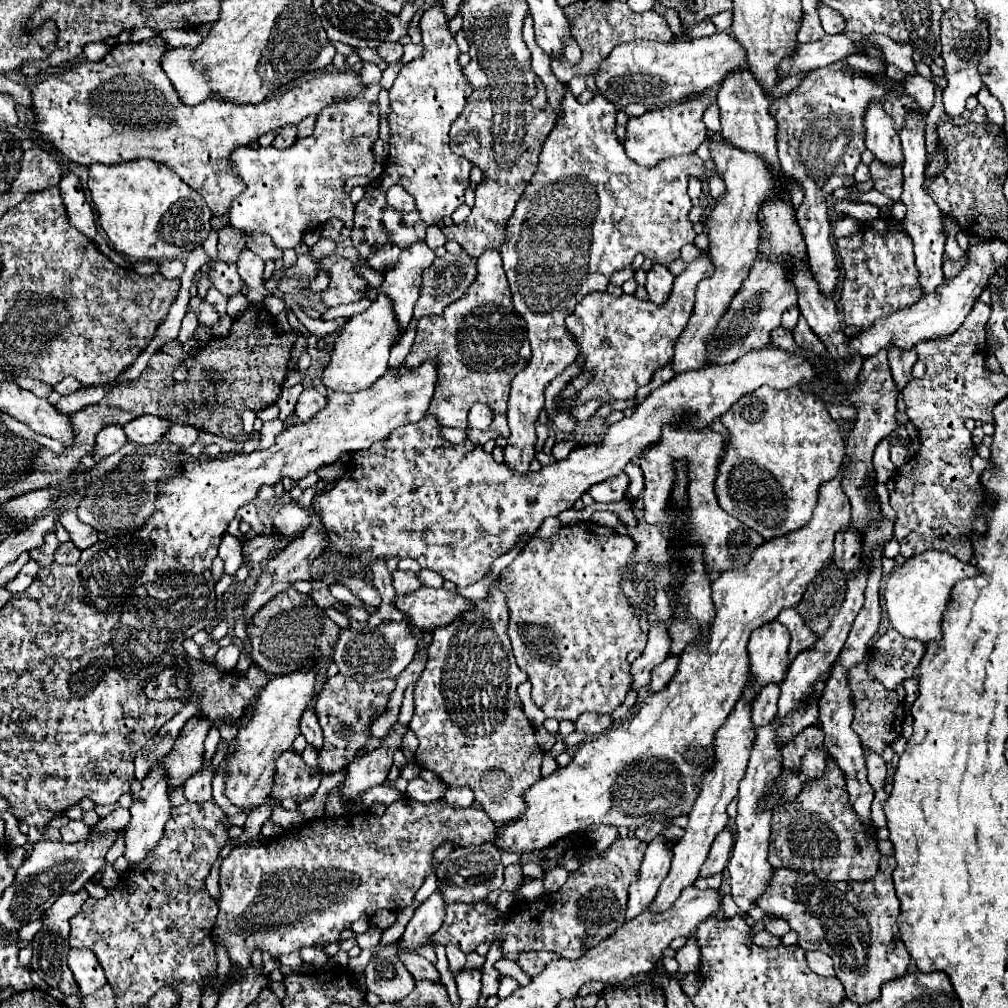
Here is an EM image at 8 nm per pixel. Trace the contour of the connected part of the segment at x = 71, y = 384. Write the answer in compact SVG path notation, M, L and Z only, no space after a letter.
M63 378L59 384L55 384L55 386L53 386L53 390L55 390L55 392L59 392L61 396L67 396L67 394L71 394L71 392L79 390L79 382L77 382L77 380L73 380L73 378Z

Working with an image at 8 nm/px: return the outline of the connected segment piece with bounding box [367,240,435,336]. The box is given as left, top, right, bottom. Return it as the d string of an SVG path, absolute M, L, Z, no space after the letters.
M421 240L409 248L405 248L397 260L397 264L385 272L385 282L381 288L369 290L369 300L375 300L379 294L385 294L391 300L395 310L395 318L399 322L399 336L403 336L407 324L413 318L413 306L419 297L421 272L433 264L435 252Z

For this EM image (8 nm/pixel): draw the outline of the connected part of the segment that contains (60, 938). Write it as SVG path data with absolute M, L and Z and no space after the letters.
M81 890L75 894L63 894L61 898L57 898L57 902L45 914L47 916L45 926L33 938L33 960L31 960L33 970L45 980L47 986L59 988L63 996L71 996L71 994L81 996L77 982L73 978L73 972L67 966L67 954L69 954L69 920L81 912L81 906L85 900L87 900L87 890Z

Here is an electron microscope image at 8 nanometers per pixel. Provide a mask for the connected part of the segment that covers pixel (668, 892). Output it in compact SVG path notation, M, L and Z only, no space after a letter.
M747 684L747 688L743 690L741 700L733 708L733 712L727 716L725 724L717 730L717 736L715 736L715 754L717 754L715 766L713 766L711 772L707 772L703 776L701 794L699 794L693 810L689 814L689 824L685 828L685 836L681 840L677 840L677 844L673 846L671 870L669 870L667 878L661 882L661 888L657 892L657 900L653 900L653 904L649 904L649 908L647 908L653 914L661 914L669 906L673 906L677 896L697 880L699 868L705 862L715 836L727 826L729 818L725 814L725 808L733 798L737 798L739 780L745 776L747 762L749 762L749 748L753 748L753 736L755 736L755 728L751 726L751 704L749 704L749 696L753 696L753 694L749 694L749 692L751 692L751 684Z

